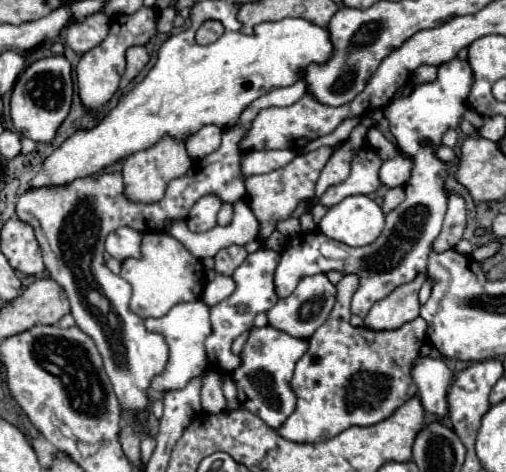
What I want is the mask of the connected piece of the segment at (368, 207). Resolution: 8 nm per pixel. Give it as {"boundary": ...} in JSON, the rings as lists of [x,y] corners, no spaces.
{"boundary":[[[348,196],[326,212],[318,228],[332,240],[348,246],[366,246],[384,230],[384,212],[368,196]]]}

